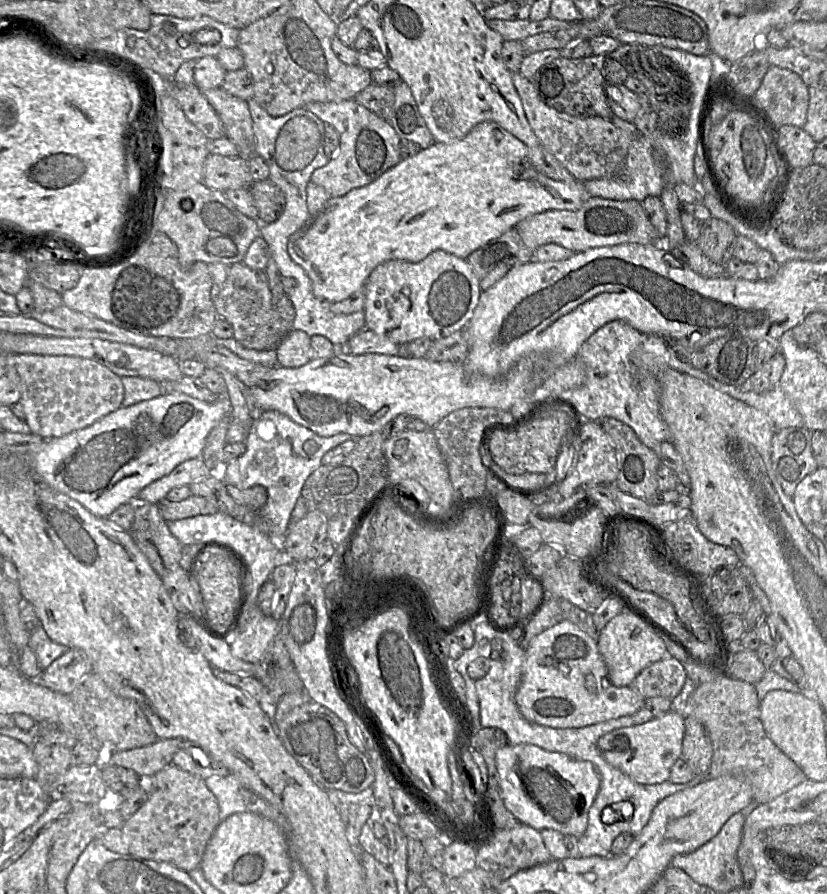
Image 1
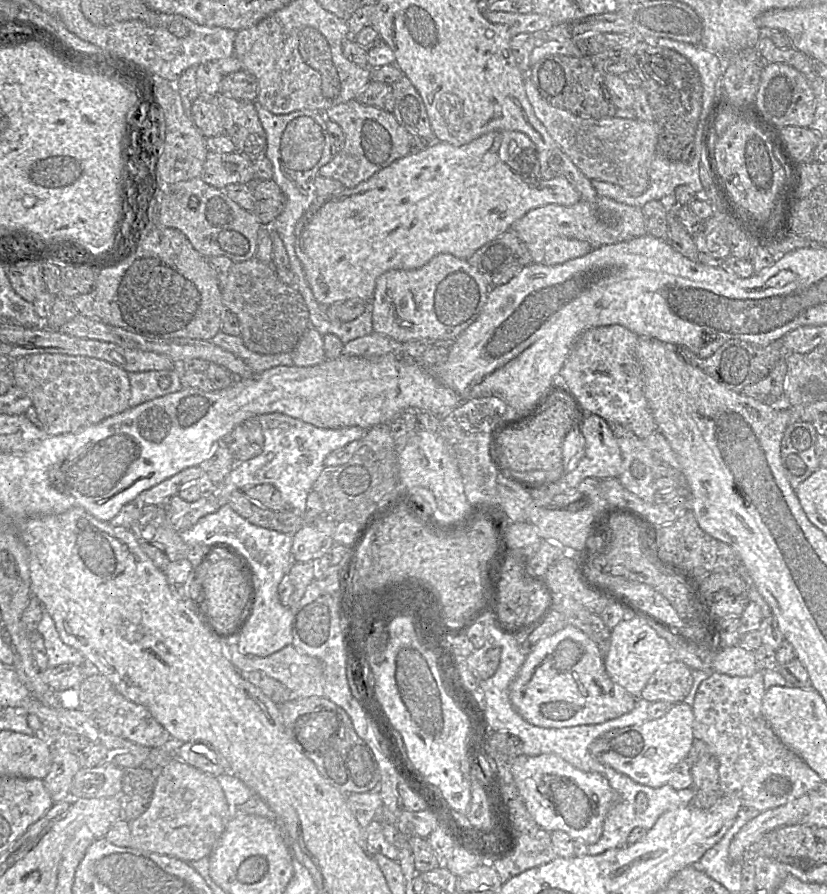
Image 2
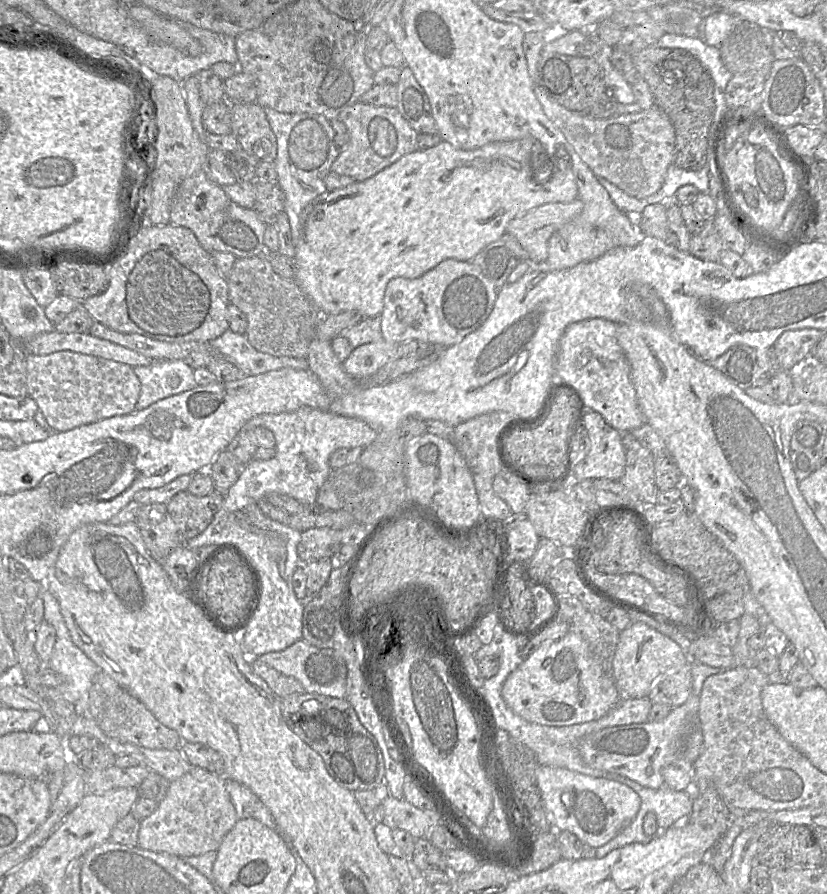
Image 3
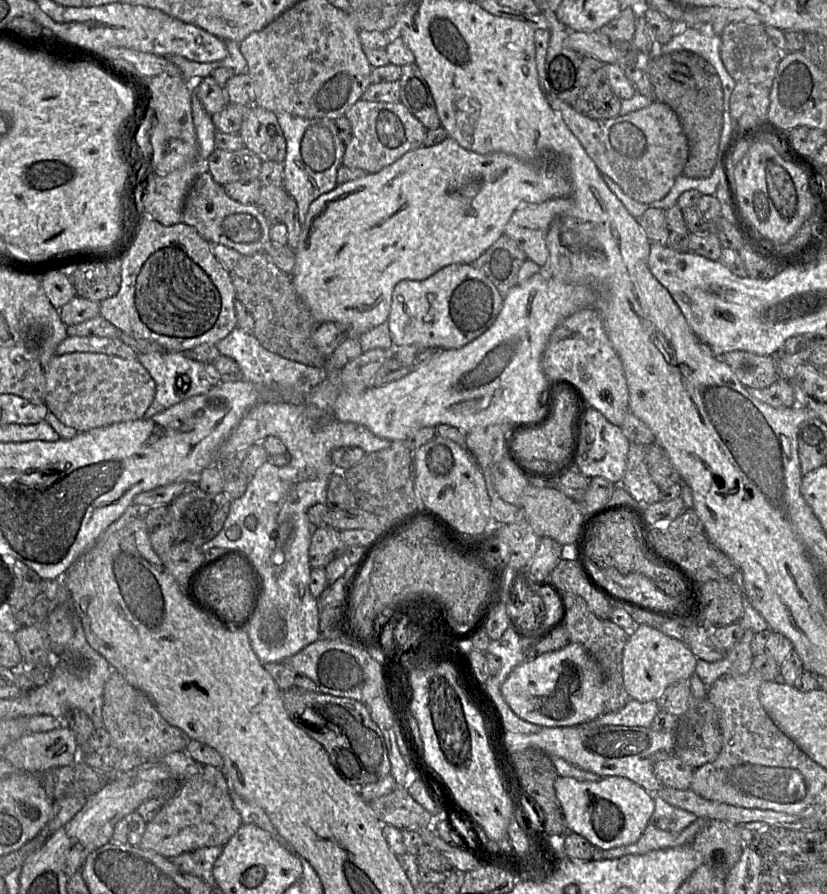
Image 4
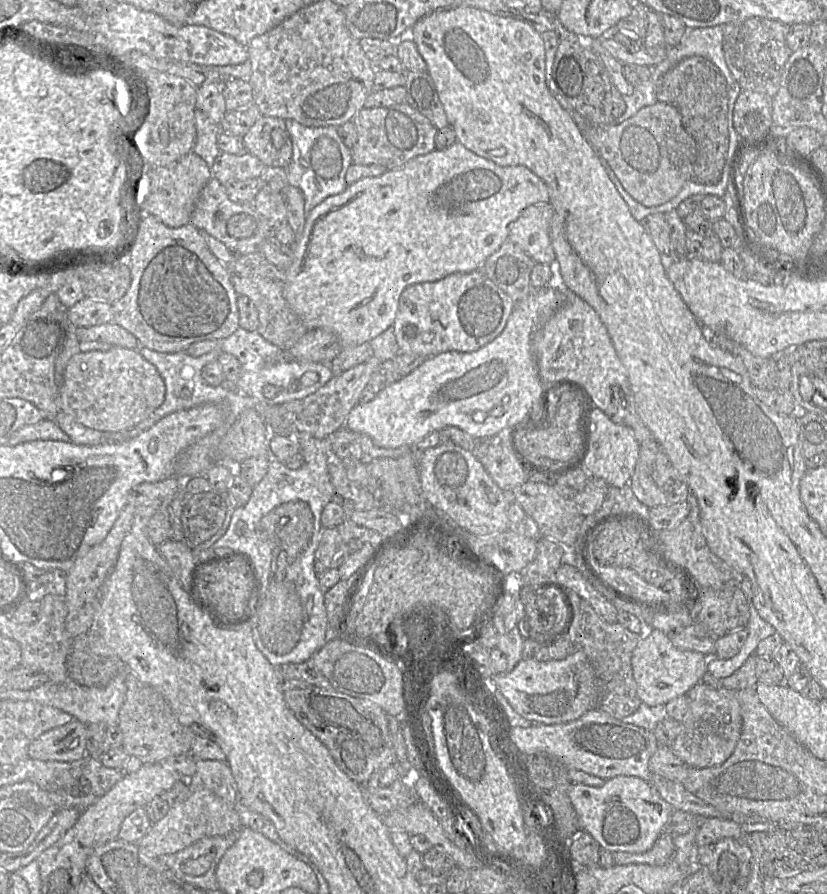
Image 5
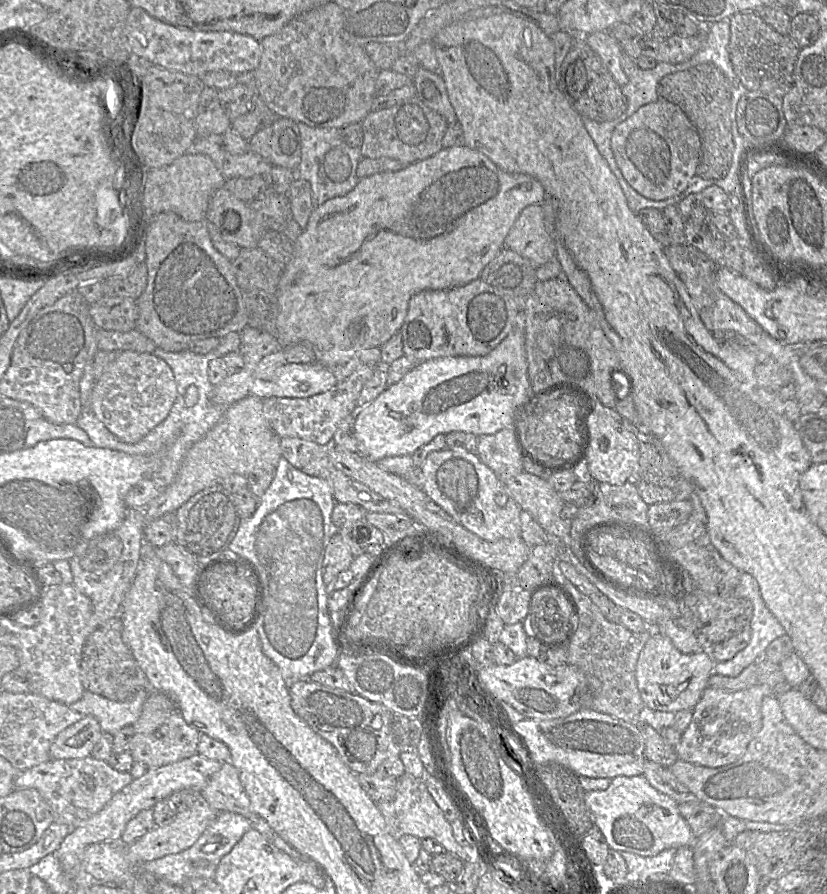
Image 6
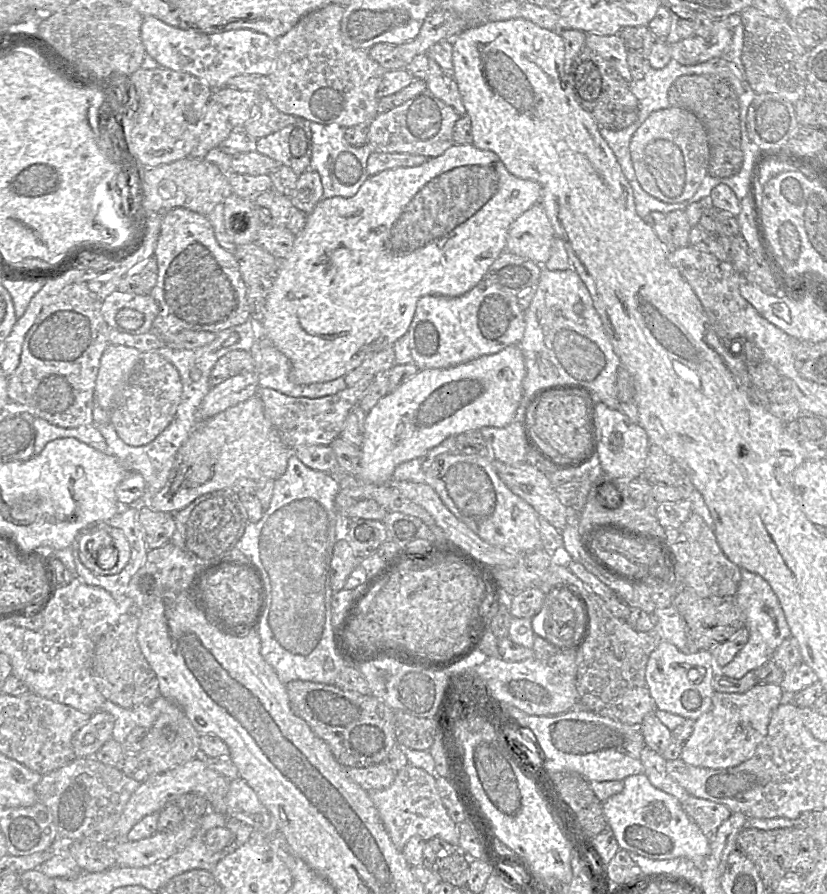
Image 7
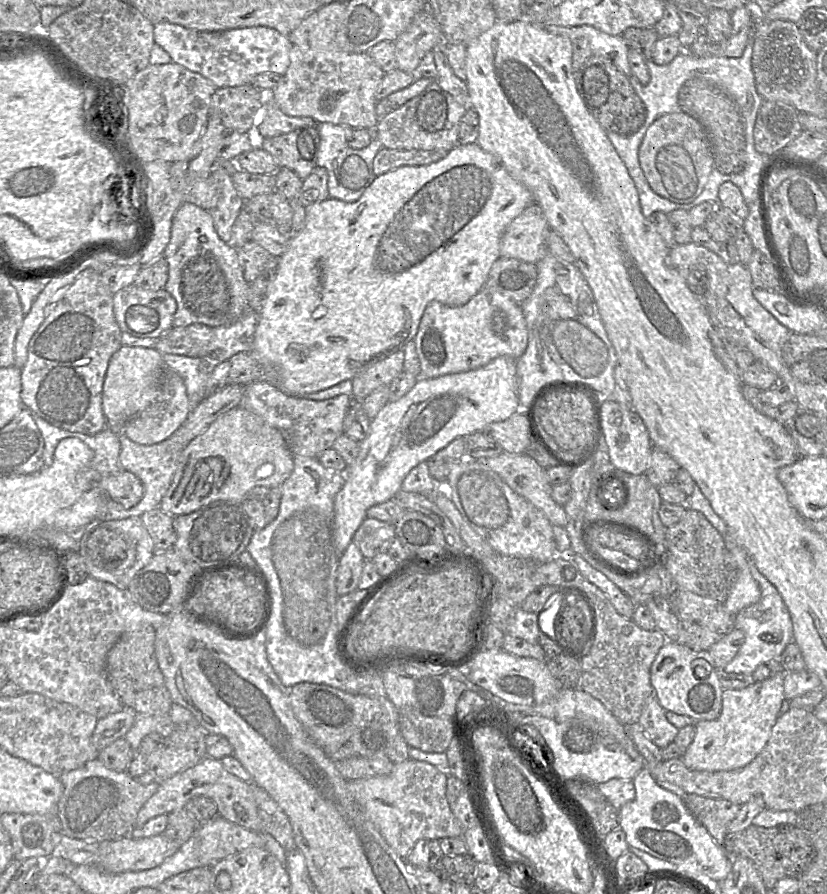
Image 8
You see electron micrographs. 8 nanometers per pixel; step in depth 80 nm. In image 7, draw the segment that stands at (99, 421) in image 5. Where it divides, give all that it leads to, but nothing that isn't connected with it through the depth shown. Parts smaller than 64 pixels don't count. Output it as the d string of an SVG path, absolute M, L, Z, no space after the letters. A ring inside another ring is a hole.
M155 351L143 352L122 392L122 402L110 412L110 424L130 446L153 441L173 420L181 401L182 382L178 370Z

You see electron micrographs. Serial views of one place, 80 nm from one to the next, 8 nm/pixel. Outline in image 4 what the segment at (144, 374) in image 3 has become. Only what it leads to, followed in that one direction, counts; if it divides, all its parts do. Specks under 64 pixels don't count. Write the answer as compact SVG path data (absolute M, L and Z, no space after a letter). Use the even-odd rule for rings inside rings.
M154 352L139 354L138 360L146 368L156 384L155 397L144 416L145 418L152 417L189 397L205 394L212 387L202 377L205 363L192 360L183 352Z

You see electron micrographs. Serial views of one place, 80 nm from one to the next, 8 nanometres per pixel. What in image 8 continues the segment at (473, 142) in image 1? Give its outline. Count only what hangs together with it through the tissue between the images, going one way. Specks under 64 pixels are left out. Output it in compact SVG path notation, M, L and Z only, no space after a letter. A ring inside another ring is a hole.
M458 144L443 159L421 166L401 166L376 176L355 202L328 197L305 208L303 228L291 234L288 249L279 257L274 278L267 287L258 313L251 353L266 367L269 383L294 397L319 392L356 375L414 341L423 313L432 301L457 307L466 304L484 288L494 262L500 258L500 241L508 225L534 202L531 191L514 179L495 155L477 144Z

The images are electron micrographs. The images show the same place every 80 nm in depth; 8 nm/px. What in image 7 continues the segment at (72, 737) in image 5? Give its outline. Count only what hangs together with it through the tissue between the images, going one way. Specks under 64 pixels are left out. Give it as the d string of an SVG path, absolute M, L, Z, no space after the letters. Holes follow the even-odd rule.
M104 711L94 713L72 738L76 758L95 757L103 744L112 738L113 728L114 718L111 714Z

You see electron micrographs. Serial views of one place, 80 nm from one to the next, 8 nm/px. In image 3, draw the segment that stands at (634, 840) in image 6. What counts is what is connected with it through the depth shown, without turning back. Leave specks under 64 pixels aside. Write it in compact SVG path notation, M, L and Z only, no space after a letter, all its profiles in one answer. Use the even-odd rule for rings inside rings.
M539 765L536 784L545 816L556 831L569 831L584 844L598 848L609 842L637 815L641 799L630 787L619 782L584 775L566 768Z

